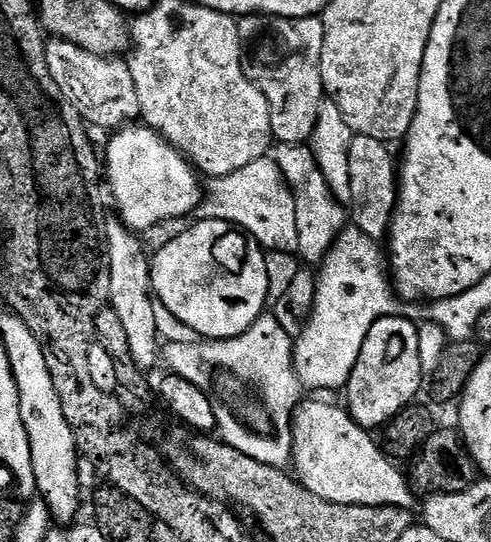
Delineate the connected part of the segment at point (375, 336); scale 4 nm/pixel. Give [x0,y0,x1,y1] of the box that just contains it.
[345,313,425,429]

